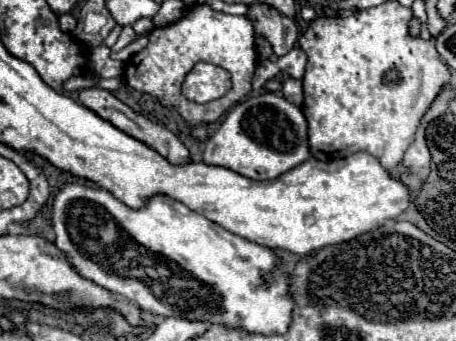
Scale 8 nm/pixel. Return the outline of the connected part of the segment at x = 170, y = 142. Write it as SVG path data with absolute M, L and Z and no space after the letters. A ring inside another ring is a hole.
M101 87L81 89L81 91L79 91L79 101L81 101L87 109L95 111L99 117L107 119L109 123L113 123L115 127L119 127L121 131L125 131L127 135L131 135L131 137L135 137L135 139L139 139L139 141L143 141L143 143L149 143L149 147L153 147L157 153L161 153L161 155L163 155L165 159L169 159L171 163L187 163L187 161L191 159L187 147L177 139L175 133L171 133L169 129L165 129L165 127L161 127L161 125L157 125L157 123L151 123L145 115L133 111L133 109L127 107L123 101L119 101L111 91L101 89Z

